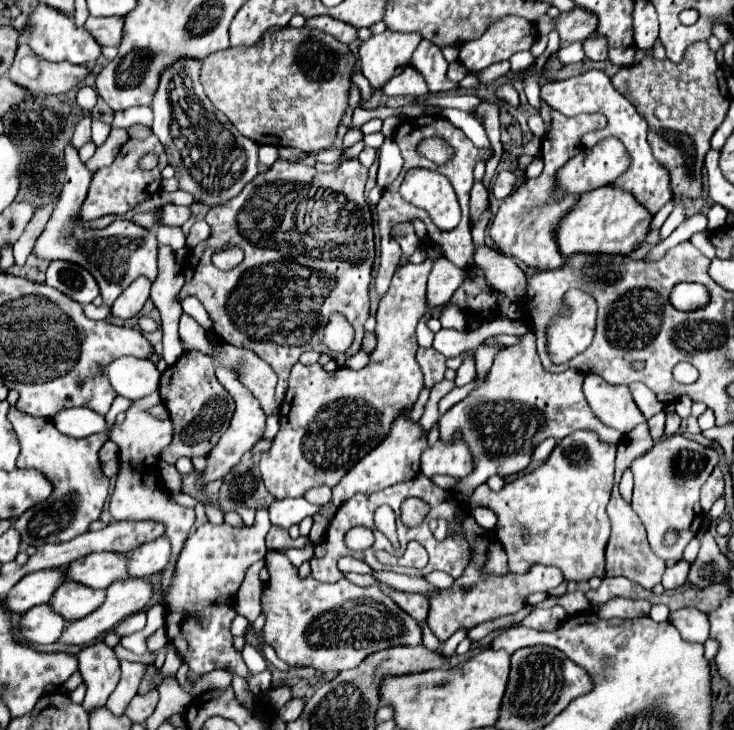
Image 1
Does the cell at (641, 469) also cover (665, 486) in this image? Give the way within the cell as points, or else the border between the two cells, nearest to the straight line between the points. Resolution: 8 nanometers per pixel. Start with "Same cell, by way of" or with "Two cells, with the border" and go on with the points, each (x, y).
Same cell, by way of (658, 468)

